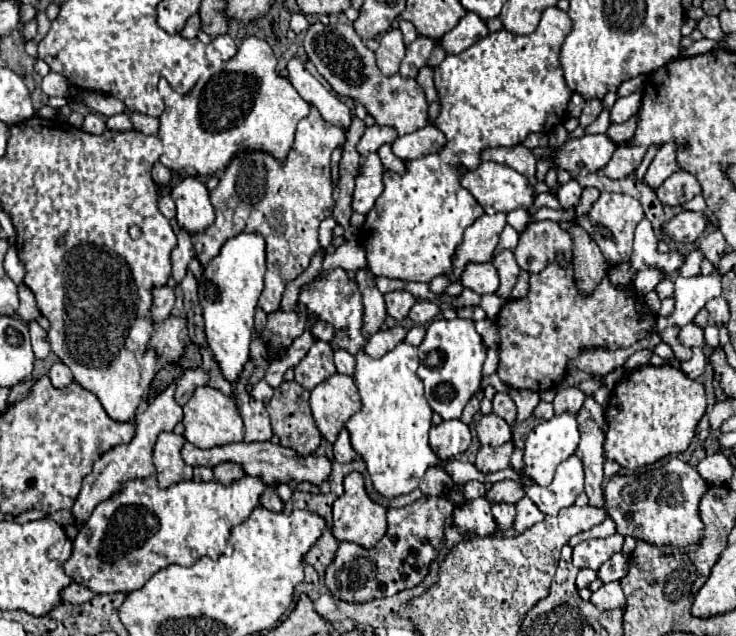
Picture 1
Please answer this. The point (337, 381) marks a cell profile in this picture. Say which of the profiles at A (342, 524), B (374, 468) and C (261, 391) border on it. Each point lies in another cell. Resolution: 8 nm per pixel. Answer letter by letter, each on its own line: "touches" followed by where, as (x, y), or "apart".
A: apart
B: touches (358, 398)
C: apart

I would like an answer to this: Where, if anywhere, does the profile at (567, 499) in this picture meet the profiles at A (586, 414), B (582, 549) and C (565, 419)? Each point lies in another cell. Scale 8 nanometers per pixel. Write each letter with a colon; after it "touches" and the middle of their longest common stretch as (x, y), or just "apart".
A: touches (584, 469)
B: apart
C: touches (554, 473)

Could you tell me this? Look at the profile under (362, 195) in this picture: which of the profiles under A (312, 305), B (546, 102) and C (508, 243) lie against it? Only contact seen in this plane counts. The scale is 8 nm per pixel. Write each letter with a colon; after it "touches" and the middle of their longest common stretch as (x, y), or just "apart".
A: apart
B: touches (379, 194)
C: apart

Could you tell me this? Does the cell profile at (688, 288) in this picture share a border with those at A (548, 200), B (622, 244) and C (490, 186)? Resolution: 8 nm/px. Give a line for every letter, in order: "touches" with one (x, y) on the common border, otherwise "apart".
A: apart
B: apart
C: apart

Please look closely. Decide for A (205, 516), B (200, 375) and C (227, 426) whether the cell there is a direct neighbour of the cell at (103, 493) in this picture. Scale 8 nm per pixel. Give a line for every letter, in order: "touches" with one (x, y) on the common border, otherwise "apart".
A: touches (114, 493)
B: touches (175, 396)
C: touches (183, 414)

